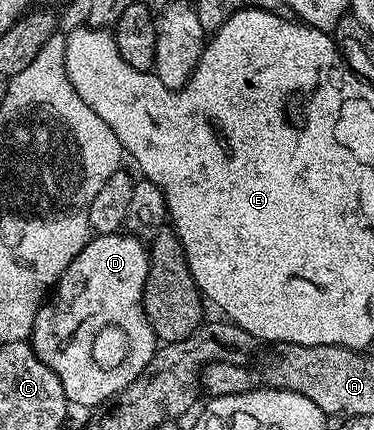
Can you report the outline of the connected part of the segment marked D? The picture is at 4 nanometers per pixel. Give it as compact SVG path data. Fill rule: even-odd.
M127 231L111 232L105 236L93 235L87 246L66 266L62 278L38 310L30 343L54 374L62 382L69 405L95 409L130 386L146 370L154 358L158 341L144 313L142 294L148 273L148 250L145 241Z

